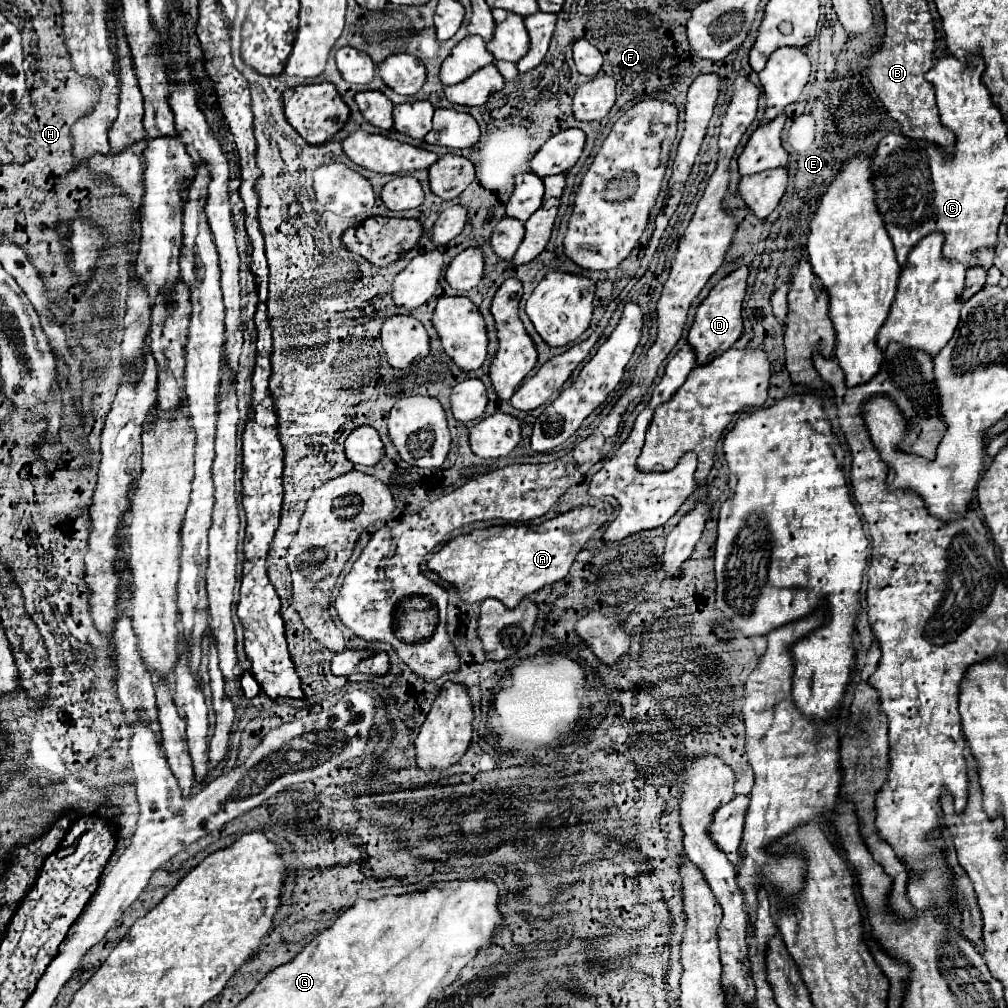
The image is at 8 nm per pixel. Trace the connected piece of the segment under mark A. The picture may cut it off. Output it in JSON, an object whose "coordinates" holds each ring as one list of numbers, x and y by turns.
{"coordinates":[[609,504,607,508,581,506,547,520,541,526,507,524,477,528,451,538,427,560,427,568,455,586,467,604,495,598,507,608,515,608,527,594,565,578,571,564,575,562,575,556,583,550,595,530,599,530,611,518,611,514,613,508]]}

